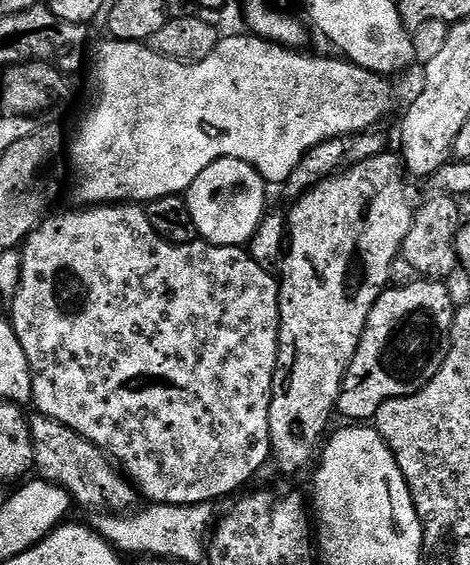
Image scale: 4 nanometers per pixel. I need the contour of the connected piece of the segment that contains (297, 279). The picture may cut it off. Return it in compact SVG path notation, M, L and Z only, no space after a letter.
M393 151L381 152L376 158L368 158L351 168L343 168L335 172L327 180L315 184L310 191L305 192L289 205L288 211L288 243L280 261L280 279L278 280L278 301L280 302L280 318L278 319L278 361L276 374L272 382L272 402L270 403L270 447L273 459L278 459L278 464L286 472L298 472L306 463L315 459L324 437L327 435L326 427L330 424L330 415L335 415L338 407L338 395L342 392L342 383L346 372L350 369L352 358L362 341L362 335L368 322L368 314L372 306L381 298L391 283L390 271L394 268L394 259L399 259L404 238L408 238L408 230L412 230L415 201L410 201L410 188L406 185L408 173L399 157Z

